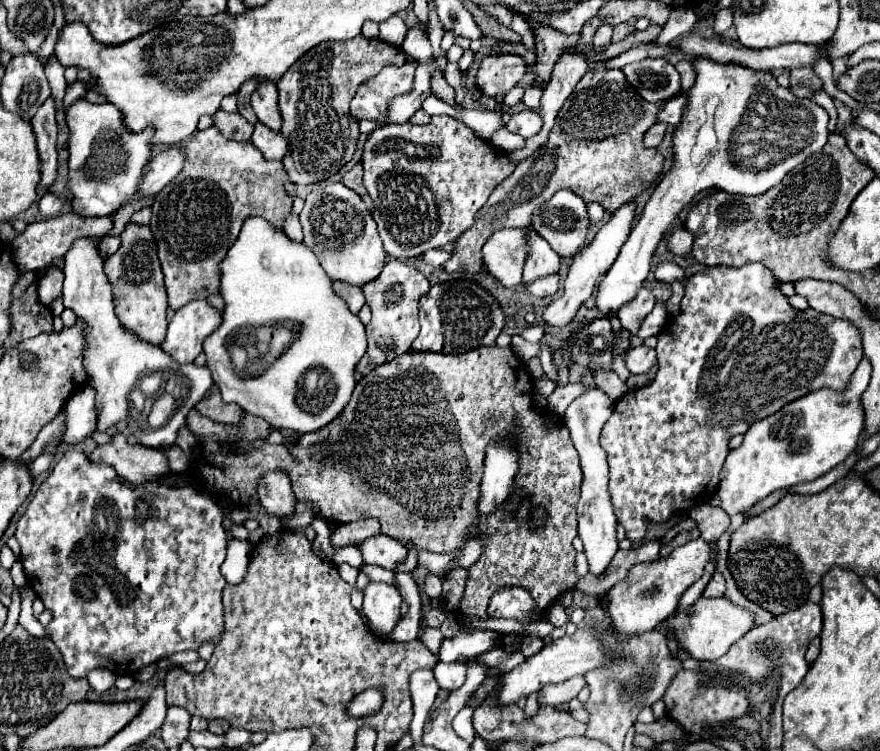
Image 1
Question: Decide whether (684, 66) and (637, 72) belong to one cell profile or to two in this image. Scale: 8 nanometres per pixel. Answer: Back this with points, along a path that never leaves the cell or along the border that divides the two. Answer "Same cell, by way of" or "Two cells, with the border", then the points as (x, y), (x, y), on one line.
Two cells, with the border (675, 66), (675, 69), (677, 69), (677, 71), (680, 73), (682, 94)

